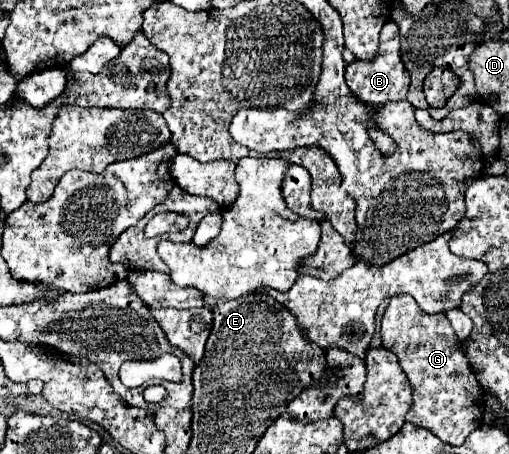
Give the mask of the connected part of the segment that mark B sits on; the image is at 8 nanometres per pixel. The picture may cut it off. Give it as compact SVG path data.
M388 21L380 33L380 51L374 61L354 61L346 65L346 85L350 87L356 101L370 105L374 109L384 107L390 101L404 101L410 85L408 71L400 59L400 33L394 21Z

